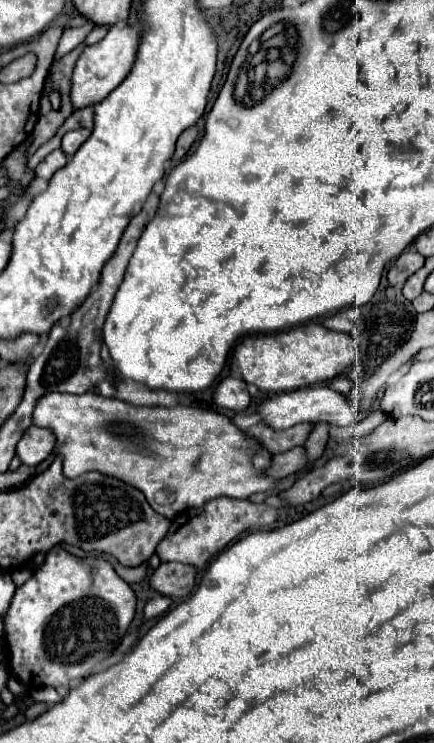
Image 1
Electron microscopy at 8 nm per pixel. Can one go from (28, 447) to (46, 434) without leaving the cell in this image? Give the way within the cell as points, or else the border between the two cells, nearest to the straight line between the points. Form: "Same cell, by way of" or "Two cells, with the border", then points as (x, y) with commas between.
Same cell, by way of (42, 446)

